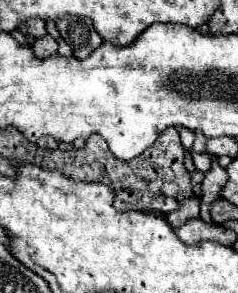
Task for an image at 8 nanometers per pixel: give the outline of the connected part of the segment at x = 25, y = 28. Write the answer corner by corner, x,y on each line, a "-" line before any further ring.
28,20
26,24
22,24
20,26
20,30
22,30
22,34
30,34
30,36
34,36
34,38
42,38
42,36
46,36
48,32
46,32
46,24
44,24
44,20

